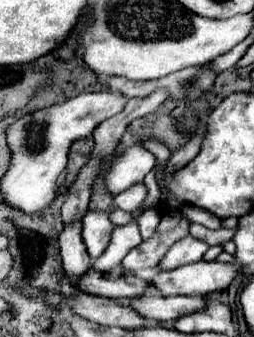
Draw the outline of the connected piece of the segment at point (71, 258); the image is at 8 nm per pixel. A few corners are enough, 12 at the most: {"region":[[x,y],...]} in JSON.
{"region":[[82,221],[64,225],[60,243],[66,277],[92,267],[82,241]]}

